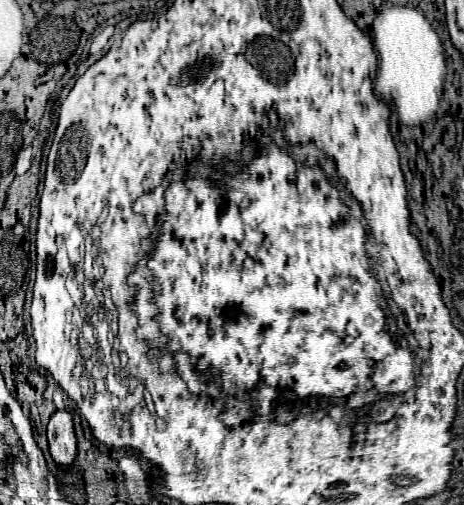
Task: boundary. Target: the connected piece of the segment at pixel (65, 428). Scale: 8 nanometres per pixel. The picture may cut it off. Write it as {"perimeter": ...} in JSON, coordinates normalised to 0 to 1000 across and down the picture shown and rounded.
{"perimeter":[[[123,812],[101,844],[106,895],[123,923],[149,927],[166,903],[166,871],[157,855],[157,832],[144,812]]]}

